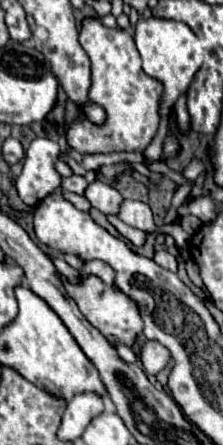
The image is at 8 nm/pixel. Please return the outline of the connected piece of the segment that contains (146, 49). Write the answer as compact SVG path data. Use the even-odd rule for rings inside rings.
M141 18L135 24L135 44L137 50L141 54L143 60L143 70L157 78L159 82L163 82L165 90L163 90L163 100L161 100L161 122L159 130L150 145L144 150L144 164L149 166L150 163L161 159L163 142L167 134L168 120L171 116L171 109L175 100L187 92L191 78L195 76L195 72L199 70L201 62L203 62L203 54L201 48L197 46L197 38L195 34L191 34L191 28L183 22L175 22L175 20L163 20L163 18Z

